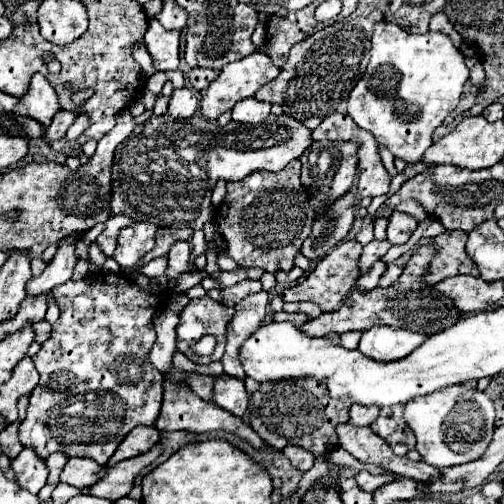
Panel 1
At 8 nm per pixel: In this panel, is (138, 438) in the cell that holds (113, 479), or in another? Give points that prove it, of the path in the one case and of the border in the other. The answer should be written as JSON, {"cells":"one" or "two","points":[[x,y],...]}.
{"cells":"two","points":[[107,466],[116,465],[119,461],[147,453],[149,449],[158,444]]}

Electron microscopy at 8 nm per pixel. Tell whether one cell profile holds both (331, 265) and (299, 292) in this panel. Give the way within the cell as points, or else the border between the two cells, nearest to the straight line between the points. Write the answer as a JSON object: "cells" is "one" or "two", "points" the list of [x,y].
{"cells":"one","points":[[322,271],[317,290]]}

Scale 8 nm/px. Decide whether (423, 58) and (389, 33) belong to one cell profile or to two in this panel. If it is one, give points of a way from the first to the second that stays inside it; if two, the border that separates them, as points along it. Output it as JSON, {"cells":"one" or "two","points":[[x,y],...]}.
{"cells":"one","points":[[403,47]]}

